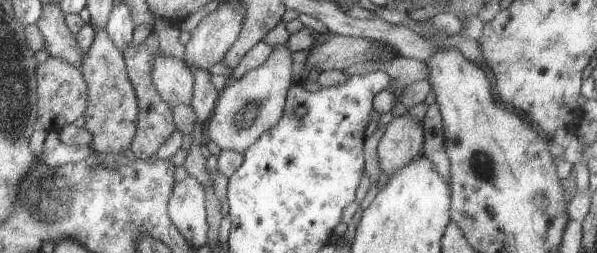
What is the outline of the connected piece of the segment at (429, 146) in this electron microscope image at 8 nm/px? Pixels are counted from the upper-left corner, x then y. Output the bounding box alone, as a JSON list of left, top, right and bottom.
[421,101,452,181]

